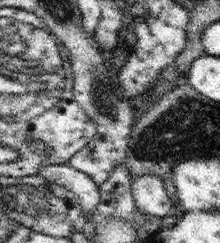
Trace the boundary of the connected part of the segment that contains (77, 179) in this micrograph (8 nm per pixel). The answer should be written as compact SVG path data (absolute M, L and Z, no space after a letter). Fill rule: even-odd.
M69 162L65 164L49 164L40 166L36 176L43 176L53 180L53 183L71 190L81 206L81 217L88 218L94 216L97 218L97 205L99 205L100 193L96 182L84 172L73 168Z

